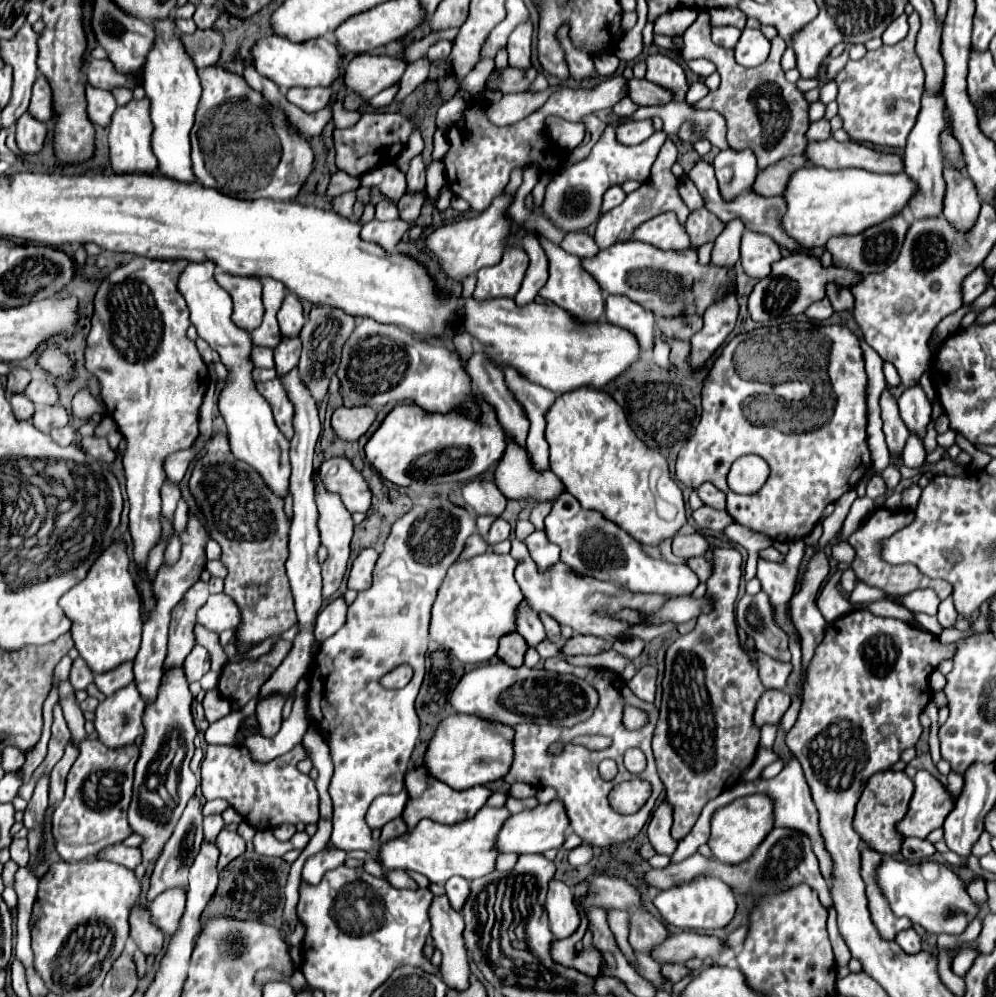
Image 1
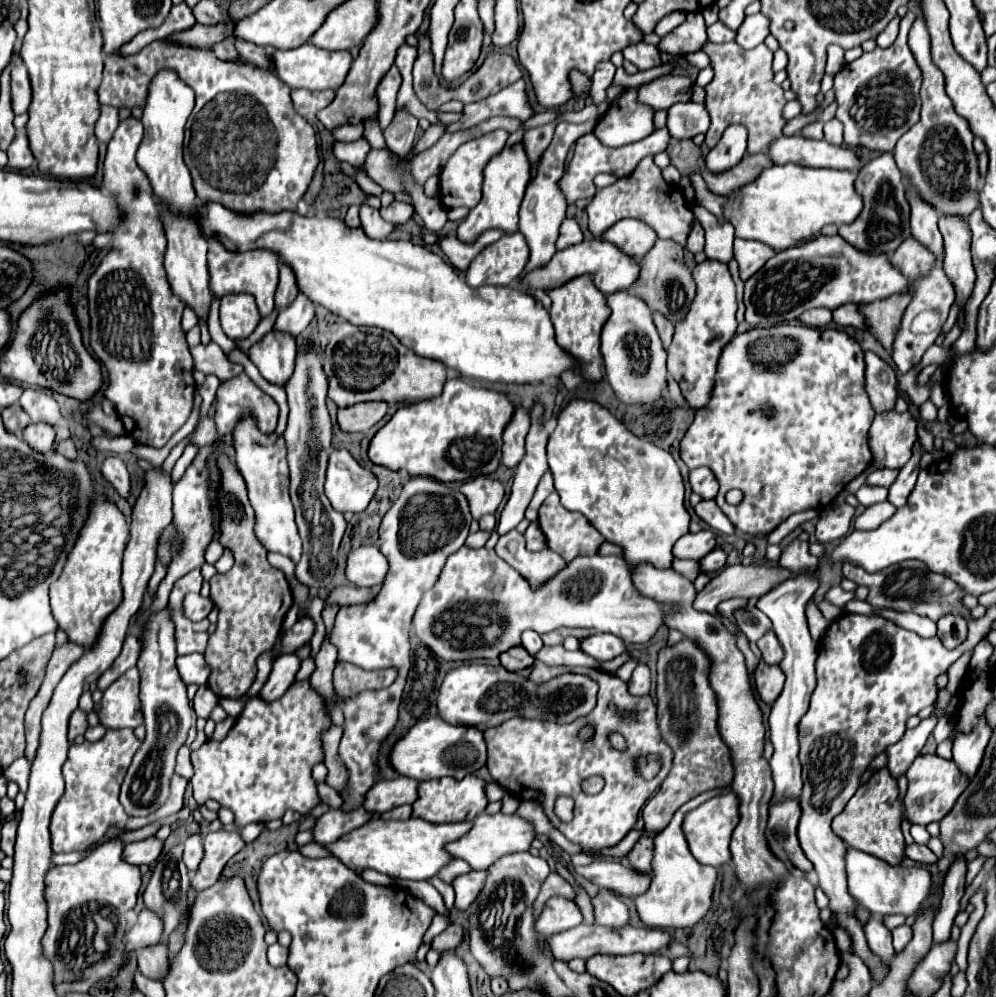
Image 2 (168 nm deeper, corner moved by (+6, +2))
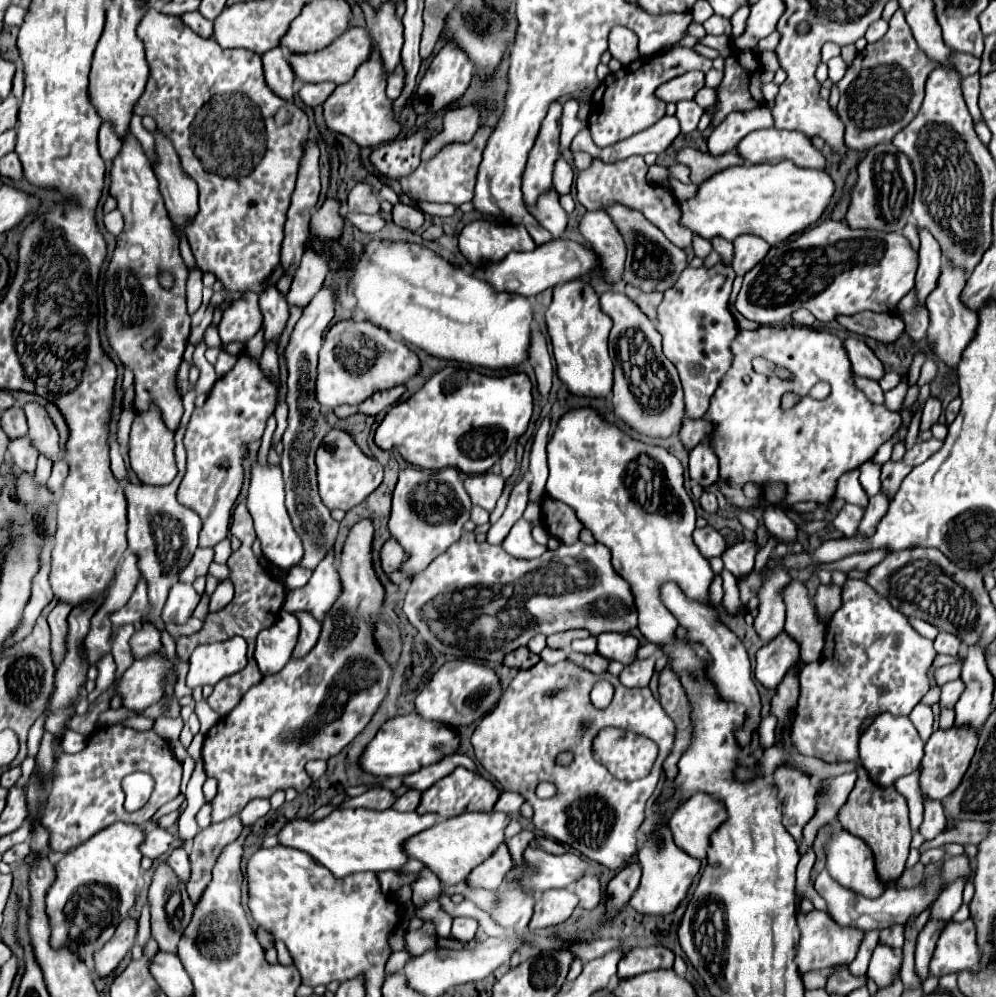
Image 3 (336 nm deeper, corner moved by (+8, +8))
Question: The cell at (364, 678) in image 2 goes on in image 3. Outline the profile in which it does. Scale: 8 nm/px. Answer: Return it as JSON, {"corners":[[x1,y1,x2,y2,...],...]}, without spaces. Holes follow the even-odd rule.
{"corners":[[361,519,349,529,343,545,341,563,337,569,343,589,323,619,323,631,317,645,305,657,291,659,283,671,269,675,263,679,263,683,251,687,239,705,229,715,221,717,219,723,213,725,205,735,205,771,207,777,215,777,219,783,217,795,211,801,213,823,241,813,243,807,255,797,271,797,275,791,289,787,295,787,299,793,303,793,311,785,305,763,311,759,329,759,337,755,365,729,385,699,393,669,373,637,373,619,383,615,385,589,373,569,371,549,373,521]]}

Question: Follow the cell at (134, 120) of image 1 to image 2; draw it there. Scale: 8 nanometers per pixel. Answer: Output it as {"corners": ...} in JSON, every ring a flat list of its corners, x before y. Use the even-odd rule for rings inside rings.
{"corners":[[123,119,113,133,113,139,107,145,107,155,103,161,103,189,119,197,119,207,123,211,123,223,111,239,111,253,103,257,97,271,87,281,87,299,89,299,89,317,91,333,89,343,97,359,107,369,107,389,105,397,115,405,119,419,123,421,125,431,135,439,135,443,149,447,163,447,189,419,193,409,193,357,189,353,185,333,181,331,181,315,185,305,171,293,163,259,167,249,167,239,161,223,161,211,155,205,153,189,145,171,137,165,135,153,143,139,143,125,139,119]]}

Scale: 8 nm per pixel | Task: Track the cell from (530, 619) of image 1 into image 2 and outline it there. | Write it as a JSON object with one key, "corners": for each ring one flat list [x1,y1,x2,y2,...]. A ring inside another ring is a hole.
{"corners":[[523,631,523,635,521,635,521,645,527,649,529,655,535,655,535,653,543,647,543,641,541,641,539,633,535,633,535,631]]}

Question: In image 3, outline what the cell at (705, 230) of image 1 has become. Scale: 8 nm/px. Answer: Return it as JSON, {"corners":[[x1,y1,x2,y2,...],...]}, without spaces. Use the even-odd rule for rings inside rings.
{"corners":[[699,235,693,237,693,249,695,249,695,255,701,257,701,259,707,259,707,255,713,251,711,243,707,243,707,239,699,239]]}

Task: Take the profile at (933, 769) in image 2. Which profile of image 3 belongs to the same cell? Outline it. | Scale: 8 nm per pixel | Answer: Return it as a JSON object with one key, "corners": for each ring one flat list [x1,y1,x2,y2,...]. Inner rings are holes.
{"corners":[[951,727,951,729,939,729,933,731,925,745,925,757,923,757,923,769,921,769,921,791,923,795,929,795,933,799,943,799,955,791,955,787,961,783,969,761,977,747,977,733,971,731,971,727]]}

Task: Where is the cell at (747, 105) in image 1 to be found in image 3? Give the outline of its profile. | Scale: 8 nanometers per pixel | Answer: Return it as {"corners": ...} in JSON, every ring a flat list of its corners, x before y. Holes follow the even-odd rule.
{"corners":[[739,51,725,59,725,77,717,87,717,115,711,125,717,125,731,111,749,111,763,105,761,95,761,63,753,51]]}

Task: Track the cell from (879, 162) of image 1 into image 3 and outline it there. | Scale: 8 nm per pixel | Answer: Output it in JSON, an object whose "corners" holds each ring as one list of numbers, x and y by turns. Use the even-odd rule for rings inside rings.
{"corners":[[775,127,749,133,735,151,749,163,779,163,783,159,793,161,803,169,823,169,825,157,817,151,803,133,779,131]]}

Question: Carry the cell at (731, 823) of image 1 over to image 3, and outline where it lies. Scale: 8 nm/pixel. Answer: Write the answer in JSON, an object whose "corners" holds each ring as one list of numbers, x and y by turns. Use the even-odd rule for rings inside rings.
{"corners":[[693,795,669,819,673,841,687,855,705,861,709,837,723,819,723,807,715,799,709,795]]}

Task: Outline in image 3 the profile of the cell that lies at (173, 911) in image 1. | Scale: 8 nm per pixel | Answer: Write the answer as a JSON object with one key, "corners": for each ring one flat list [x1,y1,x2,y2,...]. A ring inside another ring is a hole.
{"corners":[[127,917,117,925,115,935,109,939,109,943,105,943,93,955,97,977,107,977,119,965,119,961,131,951,133,943,135,943,135,935,137,935,137,921,135,919]]}

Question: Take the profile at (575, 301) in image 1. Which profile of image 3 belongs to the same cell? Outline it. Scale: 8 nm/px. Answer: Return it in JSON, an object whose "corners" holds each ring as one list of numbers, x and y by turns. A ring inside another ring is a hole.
{"corners":[[579,279,557,285,545,319,561,383,579,397,607,397,613,389,613,363,607,351,611,319,599,311,599,297,593,287,587,283,583,285]]}

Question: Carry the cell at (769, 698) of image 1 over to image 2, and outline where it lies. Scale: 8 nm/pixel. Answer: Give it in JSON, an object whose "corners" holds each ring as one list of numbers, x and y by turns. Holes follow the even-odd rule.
{"corners":[[759,663,755,673,755,691,763,703,773,705,783,691,783,683,785,683,785,675,781,673,779,667]]}

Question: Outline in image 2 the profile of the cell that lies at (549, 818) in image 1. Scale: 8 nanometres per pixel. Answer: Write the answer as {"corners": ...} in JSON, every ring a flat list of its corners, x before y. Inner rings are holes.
{"corners":[[481,813,477,819,473,819,473,829,469,831,469,835,465,835,465,837,461,837,461,841,453,841,453,845,449,845,449,853,453,853,453,857,457,857,457,859,465,859,473,869,487,869,503,855,517,853,517,851,529,851,535,837,537,837,537,831,535,831,533,823,519,817,517,813,513,813,513,815]]}

